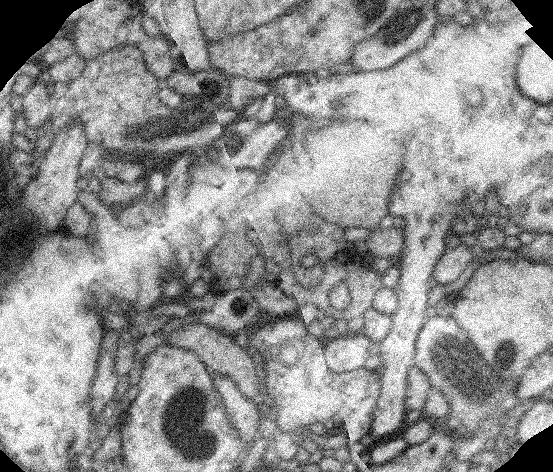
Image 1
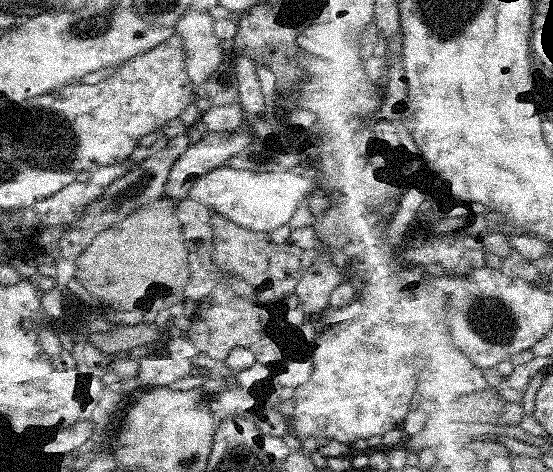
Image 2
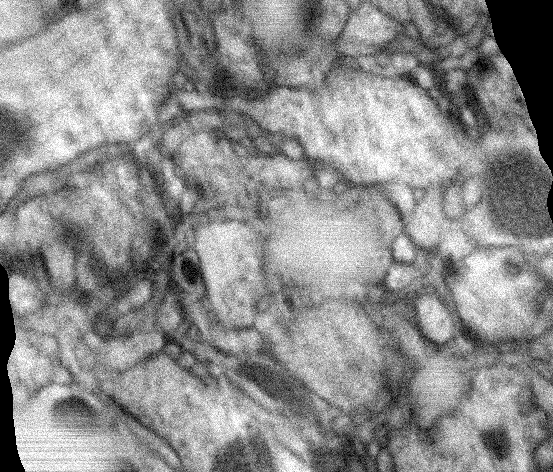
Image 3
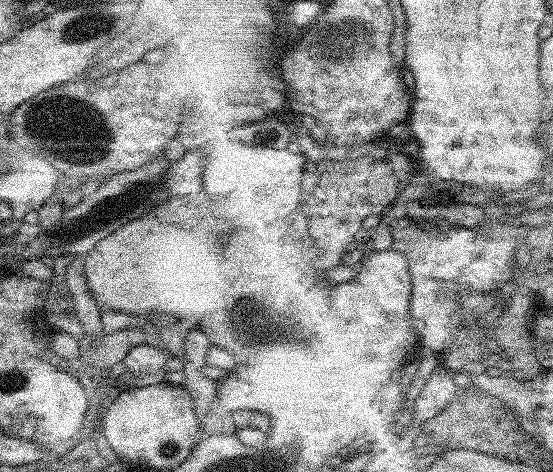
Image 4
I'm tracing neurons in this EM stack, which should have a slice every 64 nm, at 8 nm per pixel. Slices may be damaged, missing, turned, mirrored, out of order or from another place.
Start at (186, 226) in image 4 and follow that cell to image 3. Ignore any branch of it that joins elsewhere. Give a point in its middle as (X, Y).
(271, 317)

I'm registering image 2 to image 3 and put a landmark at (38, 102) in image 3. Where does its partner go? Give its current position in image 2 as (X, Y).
(464, 49)

